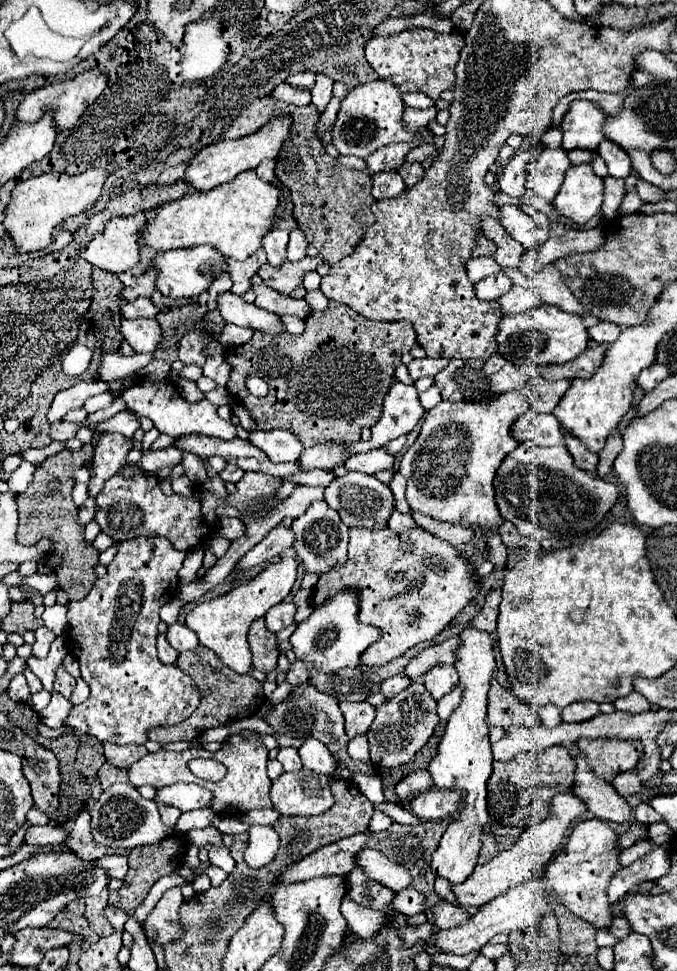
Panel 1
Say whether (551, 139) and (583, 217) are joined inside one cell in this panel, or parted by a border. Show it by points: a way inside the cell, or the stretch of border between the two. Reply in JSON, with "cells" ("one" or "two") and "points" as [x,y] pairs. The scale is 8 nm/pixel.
{"cells":"two","points":[[552,203],[555,201],[555,196],[557,196],[557,194],[560,192],[561,186],[563,185],[565,174],[568,172],[568,169],[572,165]]}

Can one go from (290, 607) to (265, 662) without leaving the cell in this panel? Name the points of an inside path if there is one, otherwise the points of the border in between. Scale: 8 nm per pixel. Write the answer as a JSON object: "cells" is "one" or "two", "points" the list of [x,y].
{"cells":"two","points":[[264,617],[265,626],[271,632],[275,633]]}

